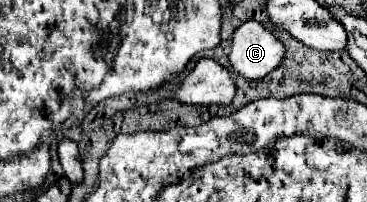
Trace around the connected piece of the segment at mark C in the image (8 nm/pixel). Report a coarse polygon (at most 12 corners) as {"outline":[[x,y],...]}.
{"outline":[[260,22],[232,34],[236,74],[260,80],[282,62],[284,46]]}

